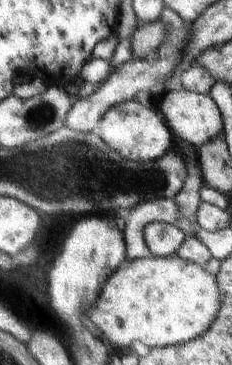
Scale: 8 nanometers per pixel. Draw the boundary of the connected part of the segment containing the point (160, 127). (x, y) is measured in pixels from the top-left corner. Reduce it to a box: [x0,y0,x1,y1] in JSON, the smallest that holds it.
[96,98,172,162]

